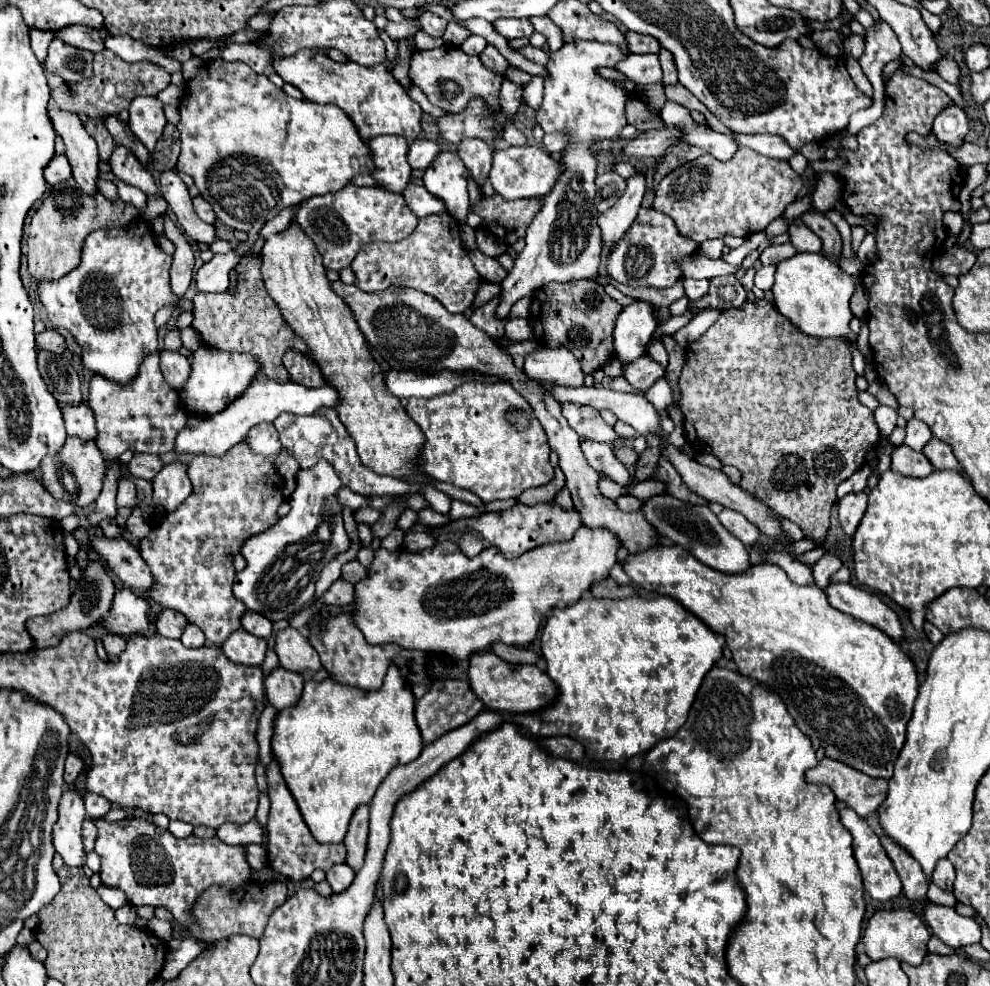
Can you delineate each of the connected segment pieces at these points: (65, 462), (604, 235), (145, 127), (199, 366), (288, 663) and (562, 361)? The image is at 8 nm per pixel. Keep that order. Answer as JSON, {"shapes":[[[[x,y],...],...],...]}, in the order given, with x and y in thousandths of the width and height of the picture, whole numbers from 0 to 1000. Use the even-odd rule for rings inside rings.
{"shapes":[[[[68,443],[64,457],[60,461],[54,461],[52,466],[43,466],[43,474],[41,474],[41,484],[45,494],[49,494],[49,500],[56,506],[70,506],[82,514],[94,510],[100,504],[104,496],[104,482],[106,482],[106,468],[102,463],[102,457],[96,453],[96,449],[80,449],[80,445],[72,445],[72,443]],[[64,478],[70,478],[78,488],[78,498],[74,500],[74,504],[64,494],[64,488],[62,488]]],[[[639,177],[633,182],[633,194],[631,198],[621,206],[621,210],[613,212],[605,218],[605,230],[607,230],[607,242],[609,248],[615,251],[615,255],[623,248],[623,244],[637,232],[641,226],[643,214],[647,210],[647,202],[652,196],[652,177]]],[[[138,98],[130,106],[130,131],[151,151],[157,151],[169,121],[165,117],[165,104],[159,98]]],[[[201,352],[193,362],[193,380],[185,397],[181,397],[181,405],[185,413],[193,421],[213,423],[229,415],[231,409],[235,409],[239,403],[245,401],[245,397],[254,390],[258,380],[264,376],[264,368],[260,362],[252,358],[229,358],[229,356],[217,356],[215,352]]],[[[288,638],[280,644],[278,662],[282,664],[282,674],[296,683],[318,683],[324,678],[322,664],[312,654],[310,646],[306,646],[298,638]]],[[[546,352],[530,362],[530,378],[548,390],[589,392],[589,376],[585,366],[569,354]]]]}

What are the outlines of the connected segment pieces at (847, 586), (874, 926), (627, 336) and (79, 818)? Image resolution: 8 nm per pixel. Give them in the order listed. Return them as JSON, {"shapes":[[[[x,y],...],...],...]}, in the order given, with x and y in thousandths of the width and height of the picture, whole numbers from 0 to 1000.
{"shapes":[[[[839,591],[835,595],[835,603],[837,612],[843,618],[886,636],[888,640],[898,644],[904,652],[914,650],[908,626],[886,603],[874,597],[866,597],[860,591]]],[[[908,922],[908,924],[886,924],[872,946],[872,958],[874,958],[874,967],[882,973],[894,973],[894,971],[904,971],[908,975],[916,975],[918,979],[928,979],[932,975],[932,971],[936,969],[936,954],[938,954],[938,942],[934,938],[934,934],[918,924],[918,922]]],[[[652,305],[629,311],[623,322],[623,332],[619,336],[621,342],[621,364],[627,368],[627,376],[631,370],[641,366],[652,358],[652,350],[658,346],[664,332],[664,322],[658,317],[658,309]]],[[[78,798],[64,802],[60,812],[60,831],[54,839],[54,857],[58,865],[70,879],[84,879],[84,855],[82,855],[82,835],[86,831],[84,806]]]]}

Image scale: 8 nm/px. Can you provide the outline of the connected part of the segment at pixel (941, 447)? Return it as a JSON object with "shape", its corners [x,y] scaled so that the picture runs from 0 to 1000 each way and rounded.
{"shape":[[[942,443],[942,445],[932,453],[932,461],[940,468],[940,472],[942,472],[946,478],[963,476],[963,478],[967,478],[967,480],[973,480],[971,470],[967,468],[967,463],[963,461],[961,453],[959,453],[955,447],[948,447],[948,445]]]}

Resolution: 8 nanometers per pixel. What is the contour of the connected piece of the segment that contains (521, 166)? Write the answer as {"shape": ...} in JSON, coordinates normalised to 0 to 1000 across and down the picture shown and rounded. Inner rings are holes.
{"shape":[[[532,147],[532,149],[512,149],[498,155],[498,167],[494,175],[494,184],[500,192],[500,196],[508,198],[510,202],[534,202],[534,200],[548,200],[559,190],[561,182],[565,180],[565,165],[555,159],[544,149]]]}

